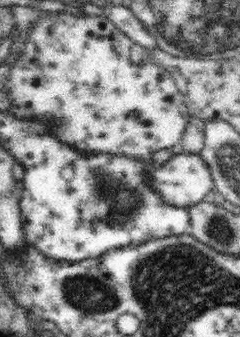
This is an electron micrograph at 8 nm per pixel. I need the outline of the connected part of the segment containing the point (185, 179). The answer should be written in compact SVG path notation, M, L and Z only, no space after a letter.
M177 152L170 160L163 163L160 168L151 168L146 172L146 179L152 189L158 192L160 198L166 203L177 207L189 207L197 202L208 199L214 193L214 179L210 167L200 154L184 154Z

